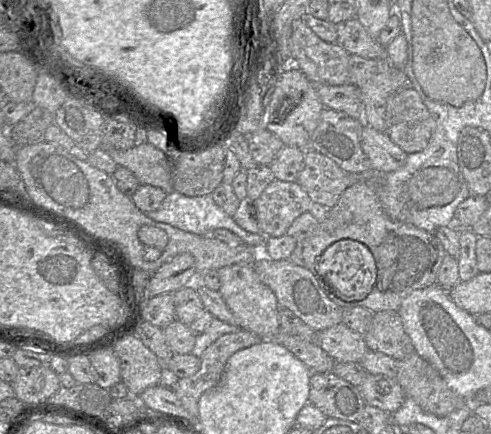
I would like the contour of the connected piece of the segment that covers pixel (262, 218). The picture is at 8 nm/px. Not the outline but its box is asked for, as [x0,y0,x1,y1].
[255,179,312,237]

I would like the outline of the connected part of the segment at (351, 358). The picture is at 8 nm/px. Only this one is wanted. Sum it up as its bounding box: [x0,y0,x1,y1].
[317,322,368,362]

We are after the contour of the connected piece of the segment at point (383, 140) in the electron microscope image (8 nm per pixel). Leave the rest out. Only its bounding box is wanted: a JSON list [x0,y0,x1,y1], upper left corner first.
[361,125,408,172]

